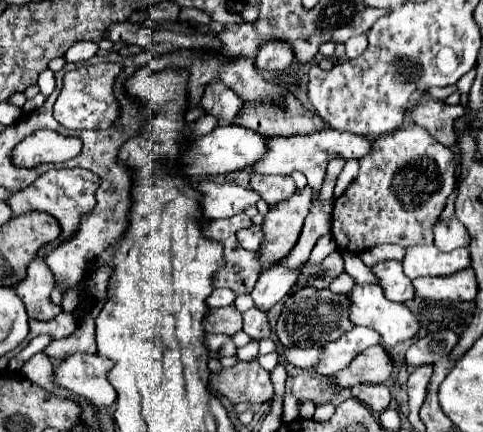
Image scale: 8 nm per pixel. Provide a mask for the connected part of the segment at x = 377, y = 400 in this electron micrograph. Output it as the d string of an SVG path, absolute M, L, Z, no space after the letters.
M355 385L353 395L365 405L369 405L375 413L385 411L391 401L391 393L385 385Z

